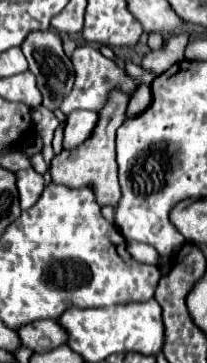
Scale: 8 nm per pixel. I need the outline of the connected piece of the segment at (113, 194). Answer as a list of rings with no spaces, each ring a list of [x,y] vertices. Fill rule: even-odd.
[[[111,91],[111,99],[107,99],[107,107],[99,111],[99,127],[91,133],[91,139],[87,143],[81,143],[75,149],[61,151],[51,161],[51,179],[53,183],[63,183],[67,187],[93,187],[93,193],[97,197],[97,203],[115,207],[119,203],[121,191],[119,191],[119,179],[117,179],[117,163],[115,163],[115,131],[125,121],[125,109],[127,109],[127,95],[123,91]]]

